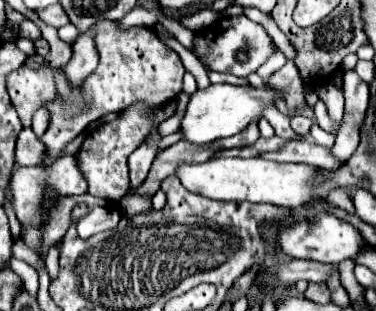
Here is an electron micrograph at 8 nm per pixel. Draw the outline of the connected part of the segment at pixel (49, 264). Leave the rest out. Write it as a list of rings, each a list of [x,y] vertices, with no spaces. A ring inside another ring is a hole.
[[[52,246],[52,248],[48,250],[46,258],[44,258],[46,268],[48,268],[48,276],[50,276],[50,280],[54,280],[54,278],[56,278],[56,274],[58,274],[58,254],[54,254],[54,250],[58,250],[58,246]]]

